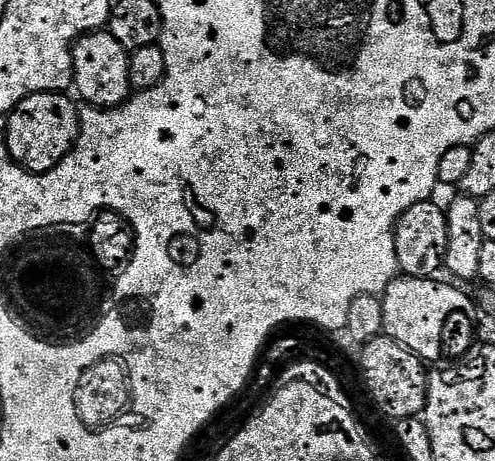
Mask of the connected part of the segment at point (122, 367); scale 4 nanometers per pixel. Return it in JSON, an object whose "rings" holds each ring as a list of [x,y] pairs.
{"rings":[[[98,357],[97,361],[94,361],[94,369],[98,369],[98,377],[94,377],[94,373],[81,373],[77,388],[74,389],[74,418],[77,418],[79,425],[83,426],[82,429],[85,429],[87,434],[97,438],[101,438],[105,432],[110,434],[114,429],[138,429],[137,412],[133,409],[138,401],[138,385],[134,385],[134,381],[138,381],[138,377],[134,377],[133,369],[126,369],[126,357]]]}

